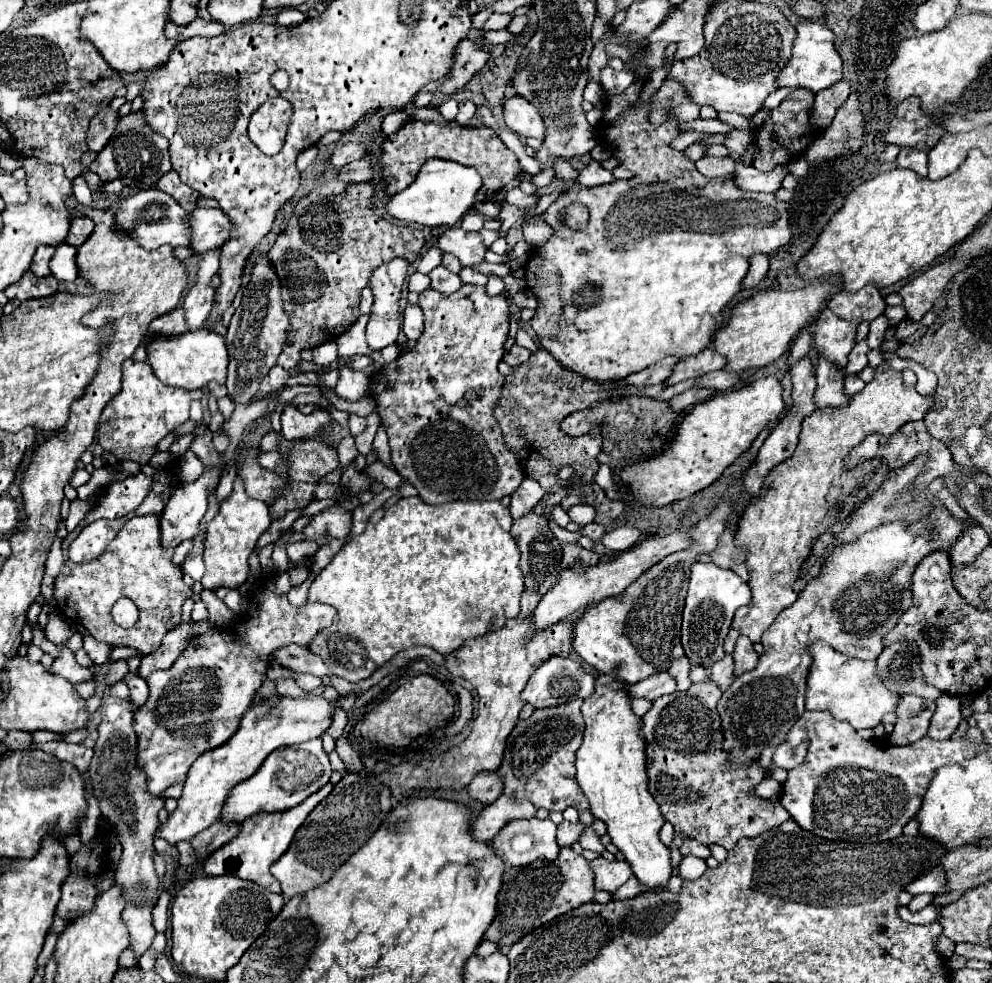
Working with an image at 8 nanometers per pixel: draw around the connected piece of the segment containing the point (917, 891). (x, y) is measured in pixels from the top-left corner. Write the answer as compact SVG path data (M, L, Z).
M935 867L933 871L923 873L921 877L917 877L913 883L907 885L907 891L911 895L921 895L921 893L929 893L929 895L937 895L945 889L945 871L943 867Z

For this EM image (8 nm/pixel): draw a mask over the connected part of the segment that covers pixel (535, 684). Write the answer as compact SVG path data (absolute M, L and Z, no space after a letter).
M553 657L549 661L545 661L541 667L537 667L537 671L533 671L525 689L521 691L521 699L531 703L535 709L541 709L541 707L551 707L551 705L561 705L571 699L591 697L593 689L595 689L595 675L585 671L581 667L581 663L577 663L573 659Z

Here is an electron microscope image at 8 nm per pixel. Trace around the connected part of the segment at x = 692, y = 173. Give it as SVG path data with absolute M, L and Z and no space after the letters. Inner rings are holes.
M635 67L635 81L619 95L607 95L605 107L603 107L603 127L605 127L605 135L603 139L607 141L611 155L619 161L621 169L629 169L633 171L631 179L617 179L609 185L599 185L599 187L573 187L567 193L563 193L541 217L543 221L547 221L553 227L553 237L539 247L533 255L531 261L527 261L525 265L525 281L531 287L531 291L537 295L537 299L543 303L535 317L531 319L531 325L535 329L535 333L539 335L539 341L543 345L543 349L547 349L565 369L571 369L587 379L593 381L619 381L625 379L627 375L641 371L653 363L657 363L659 359L667 357L667 355L677 355L677 357L691 357L697 355L699 351L707 349L713 341L715 331L719 329L719 321L717 317L721 317L721 311L727 307L727 303L739 293L741 289L741 281L747 275L749 269L749 259L757 253L763 255L771 255L775 253L779 247L787 245L791 239L791 231L789 231L789 203L785 201L777 201L775 193L755 193L755 191L745 191L737 185L735 179L707 179L703 177L697 169L695 163L683 153L683 151L675 151L671 147L671 141L681 133L677 119L673 119L673 115L669 115L665 119L665 123L655 125L649 119L649 111L653 105L653 95L649 99L641 99L643 89L649 83L649 69L647 67ZM571 203L583 203L589 209L589 223L587 229L583 231L575 231L571 227L567 227L563 223L563 209Z

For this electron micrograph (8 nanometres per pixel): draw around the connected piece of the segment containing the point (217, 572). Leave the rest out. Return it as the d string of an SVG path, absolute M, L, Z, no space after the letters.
M235 479L233 493L221 503L217 517L207 523L207 531L205 531L207 537L205 537L205 551L203 551L205 575L201 579L201 585L211 591L219 587L239 589L249 577L247 559L253 547L257 545L257 539L269 525L271 525L269 507L263 501L251 499L243 489L243 481Z

